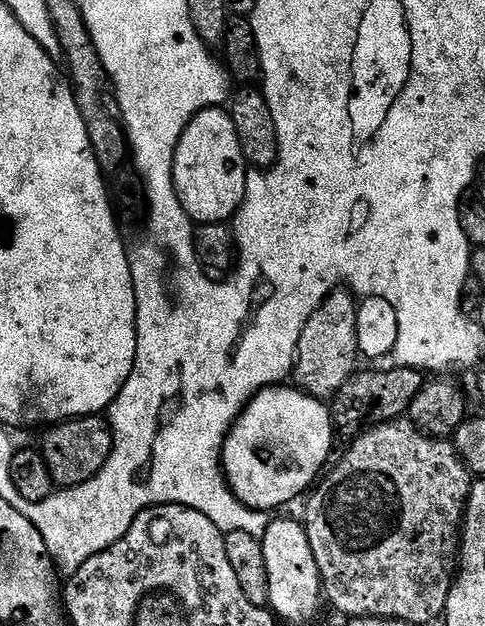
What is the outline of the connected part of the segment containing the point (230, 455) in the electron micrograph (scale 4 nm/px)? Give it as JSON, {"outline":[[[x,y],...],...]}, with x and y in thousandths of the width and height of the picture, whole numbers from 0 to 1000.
{"outline":[[[567,613],[532,625],[487,668],[462,706],[458,743],[470,772],[495,800],[522,813],[561,818],[567,808],[606,800],[678,743],[687,682],[668,681],[666,665],[643,661],[639,650],[619,649],[616,634],[602,613]]]}

